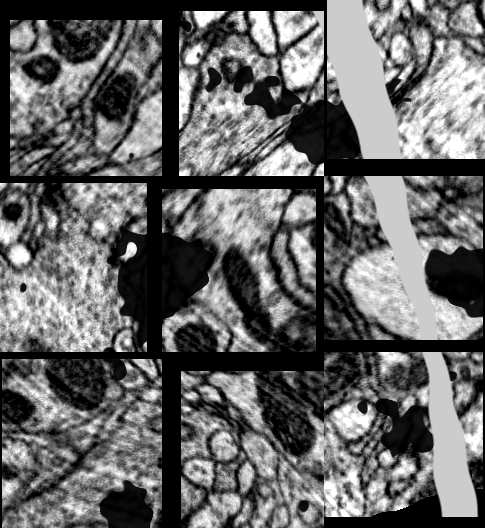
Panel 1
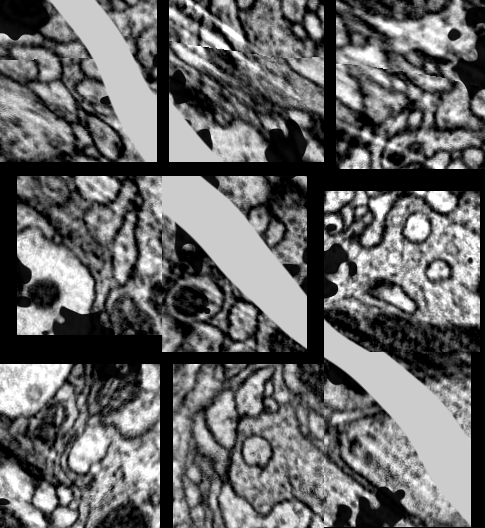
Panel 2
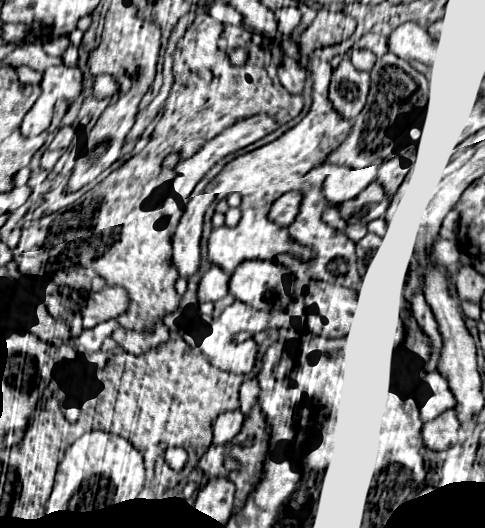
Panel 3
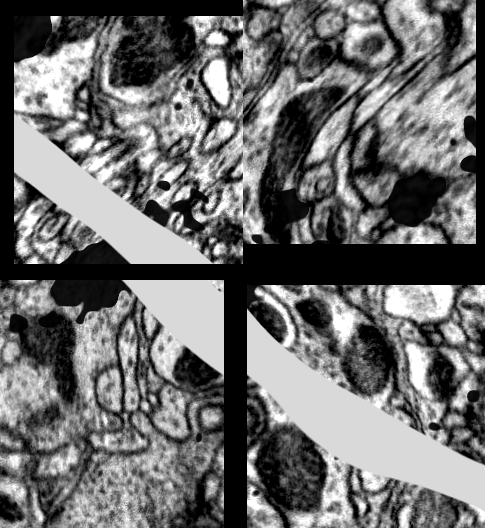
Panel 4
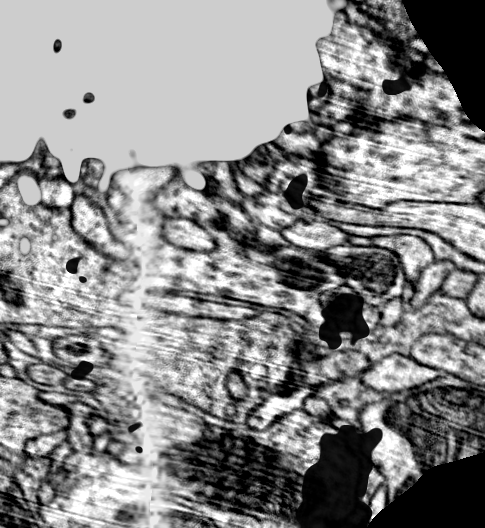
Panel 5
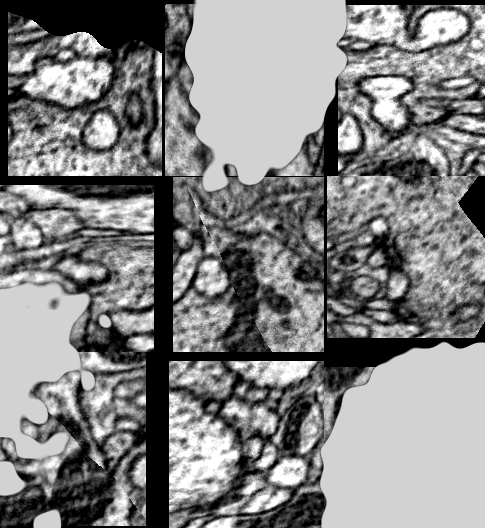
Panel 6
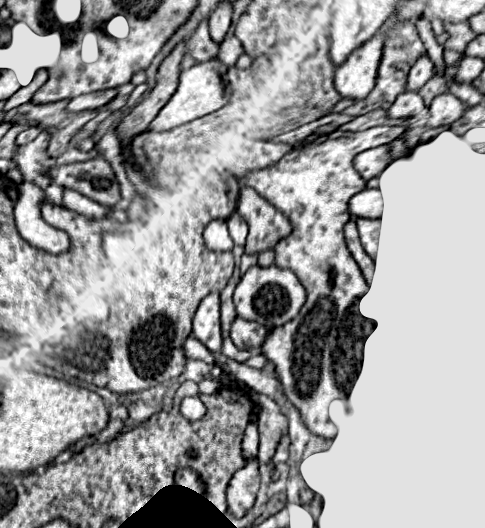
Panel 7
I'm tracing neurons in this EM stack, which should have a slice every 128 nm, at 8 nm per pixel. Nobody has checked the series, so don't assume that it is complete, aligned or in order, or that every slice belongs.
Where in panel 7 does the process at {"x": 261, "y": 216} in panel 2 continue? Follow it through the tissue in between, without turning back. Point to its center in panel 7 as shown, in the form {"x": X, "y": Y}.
{"x": 238, "y": 230}

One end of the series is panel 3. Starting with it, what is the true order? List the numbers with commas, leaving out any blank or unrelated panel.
3, 5, 4, 6, 1, 7, 2

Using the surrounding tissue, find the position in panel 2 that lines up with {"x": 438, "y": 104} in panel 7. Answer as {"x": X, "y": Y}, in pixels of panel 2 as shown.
{"x": 61, "y": 85}

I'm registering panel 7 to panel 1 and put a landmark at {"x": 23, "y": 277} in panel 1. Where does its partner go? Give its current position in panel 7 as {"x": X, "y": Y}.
{"x": 93, "y": 236}

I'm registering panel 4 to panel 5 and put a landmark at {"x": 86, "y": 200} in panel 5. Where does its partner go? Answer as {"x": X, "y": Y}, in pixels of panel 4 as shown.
{"x": 127, "y": 354}

